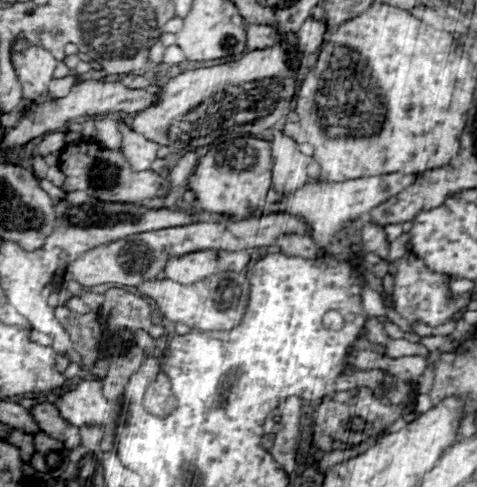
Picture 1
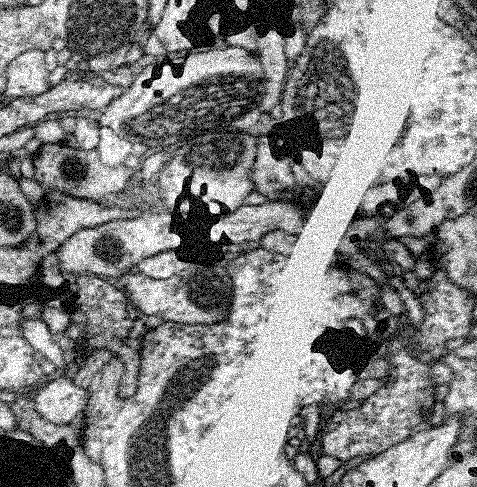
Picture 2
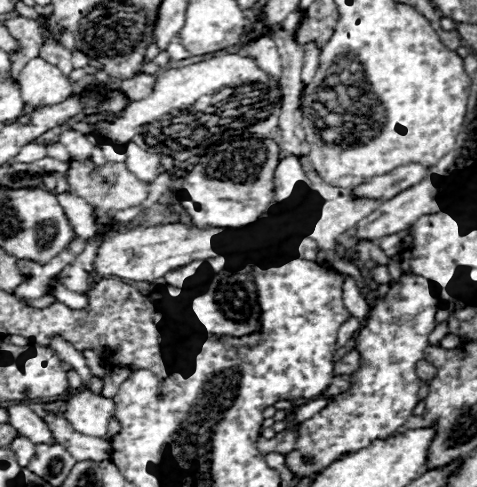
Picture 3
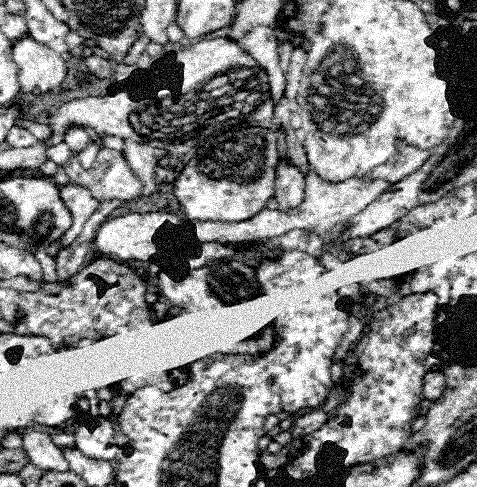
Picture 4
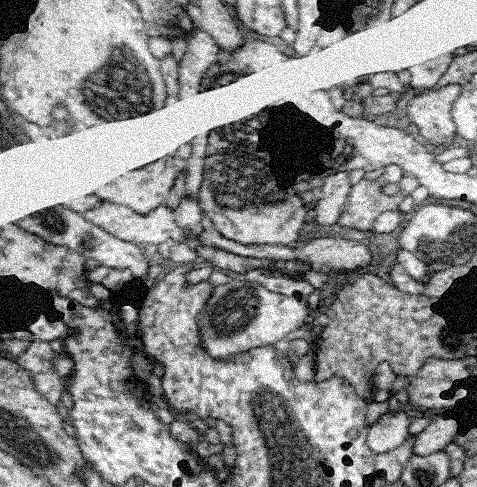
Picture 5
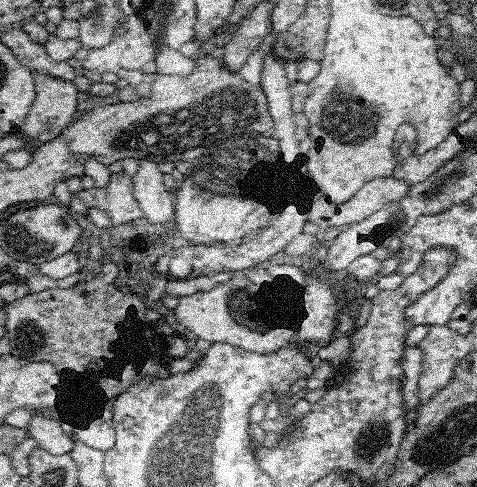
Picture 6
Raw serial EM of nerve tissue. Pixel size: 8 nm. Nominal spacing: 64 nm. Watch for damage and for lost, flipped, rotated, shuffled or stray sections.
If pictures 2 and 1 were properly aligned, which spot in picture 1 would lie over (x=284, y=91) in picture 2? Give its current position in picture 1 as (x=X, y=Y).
(x=302, y=96)

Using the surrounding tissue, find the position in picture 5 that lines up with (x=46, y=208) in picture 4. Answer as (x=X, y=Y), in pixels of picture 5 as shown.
(x=426, y=227)

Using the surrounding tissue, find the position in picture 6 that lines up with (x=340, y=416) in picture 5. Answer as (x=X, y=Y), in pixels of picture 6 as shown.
(x=140, y=407)

